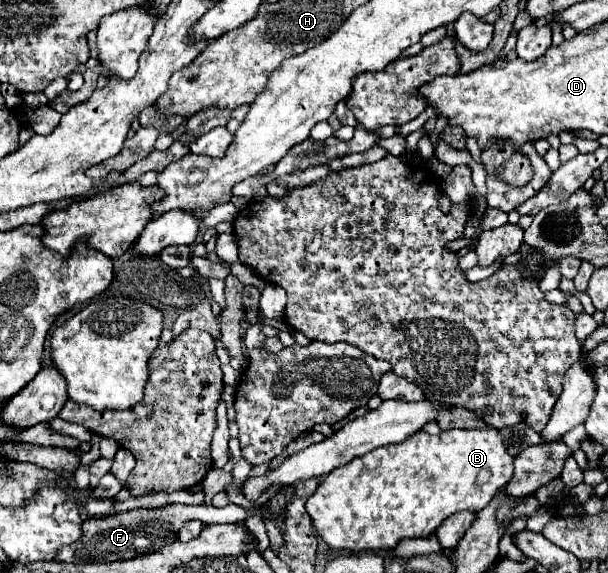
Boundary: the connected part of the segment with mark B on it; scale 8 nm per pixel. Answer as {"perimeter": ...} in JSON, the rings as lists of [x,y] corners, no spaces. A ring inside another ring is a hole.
{"perimeter":[[[449,429],[441,435],[417,431],[403,443],[377,447],[323,477],[317,491],[307,499],[307,513],[321,539],[333,549],[367,553],[395,549],[401,539],[429,537],[449,515],[459,511],[481,511],[497,489],[513,477],[513,457],[507,453],[497,429]]]}

